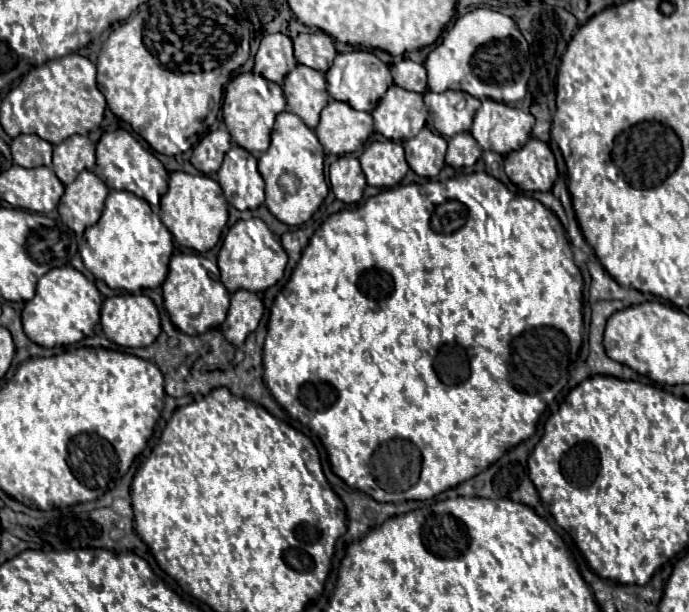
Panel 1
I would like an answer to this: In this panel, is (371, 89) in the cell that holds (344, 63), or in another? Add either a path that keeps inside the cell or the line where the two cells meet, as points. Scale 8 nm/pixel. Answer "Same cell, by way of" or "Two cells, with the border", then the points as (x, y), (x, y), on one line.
Same cell, by way of (351, 59)

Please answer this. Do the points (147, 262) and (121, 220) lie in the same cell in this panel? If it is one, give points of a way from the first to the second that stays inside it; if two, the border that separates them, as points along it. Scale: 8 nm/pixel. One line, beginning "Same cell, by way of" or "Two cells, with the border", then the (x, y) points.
Same cell, by way of (135, 246)

